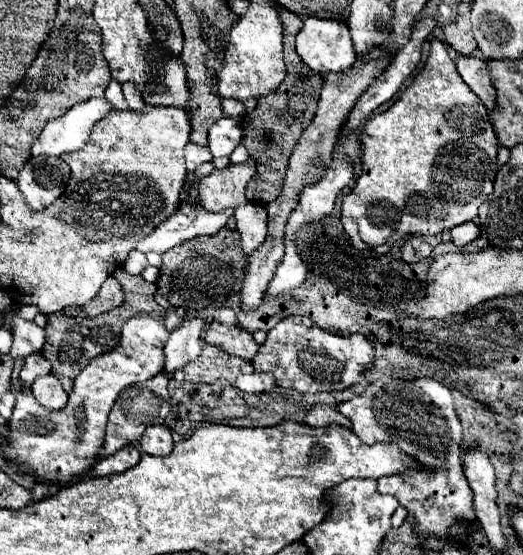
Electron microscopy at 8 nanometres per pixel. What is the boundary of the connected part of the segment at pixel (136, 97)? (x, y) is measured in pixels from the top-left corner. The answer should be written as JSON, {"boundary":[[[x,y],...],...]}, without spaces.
{"boundary":[[[125,83],[123,85],[123,95],[125,95],[125,101],[129,105],[129,109],[135,109],[135,111],[143,111],[145,109],[145,97],[143,93],[137,89],[137,85],[133,83]]]}

